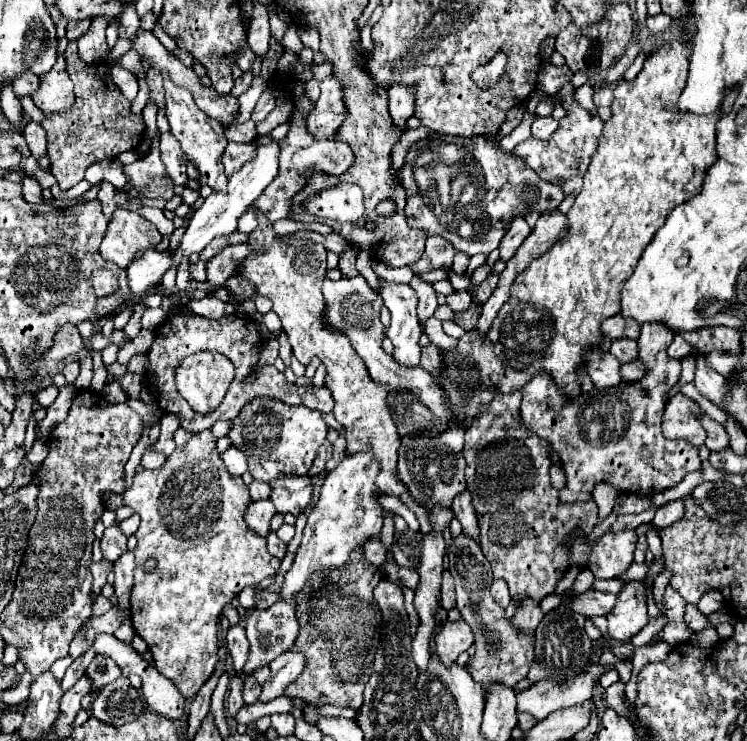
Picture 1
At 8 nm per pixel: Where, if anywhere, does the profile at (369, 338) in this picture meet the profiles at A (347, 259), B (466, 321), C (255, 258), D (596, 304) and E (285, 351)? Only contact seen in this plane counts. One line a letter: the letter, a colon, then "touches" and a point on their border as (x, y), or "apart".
A: touches (350, 277)
B: apart
C: touches (359, 357)
D: touches (446, 399)
E: apart

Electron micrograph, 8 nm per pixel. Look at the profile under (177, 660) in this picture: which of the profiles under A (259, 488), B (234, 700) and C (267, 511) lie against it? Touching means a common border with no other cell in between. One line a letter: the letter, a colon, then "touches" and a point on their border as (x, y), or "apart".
A: touches (249, 494)
B: apart
C: touches (247, 522)

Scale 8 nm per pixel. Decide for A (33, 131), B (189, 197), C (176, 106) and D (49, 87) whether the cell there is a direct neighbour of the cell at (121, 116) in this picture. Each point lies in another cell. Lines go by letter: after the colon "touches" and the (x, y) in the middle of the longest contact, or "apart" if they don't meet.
A: touches (45, 137)
B: apart
C: apart
D: touches (72, 90)

